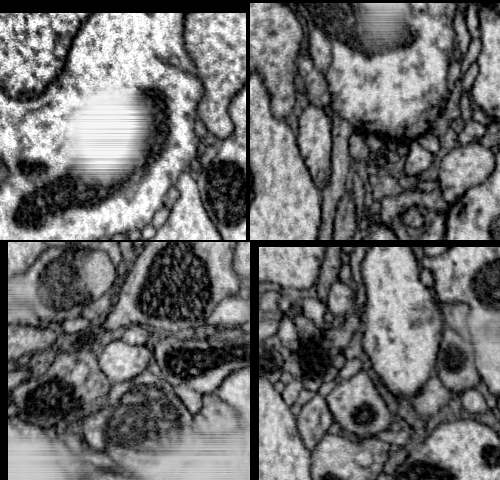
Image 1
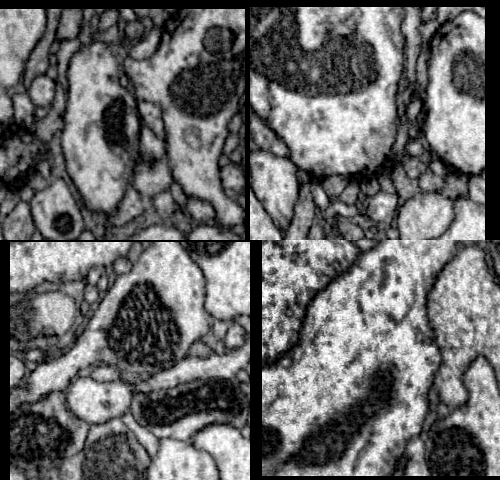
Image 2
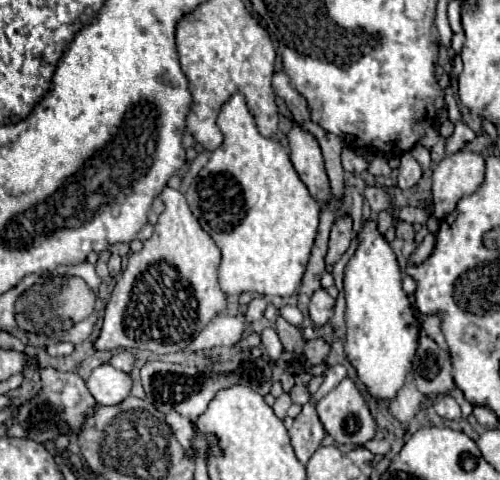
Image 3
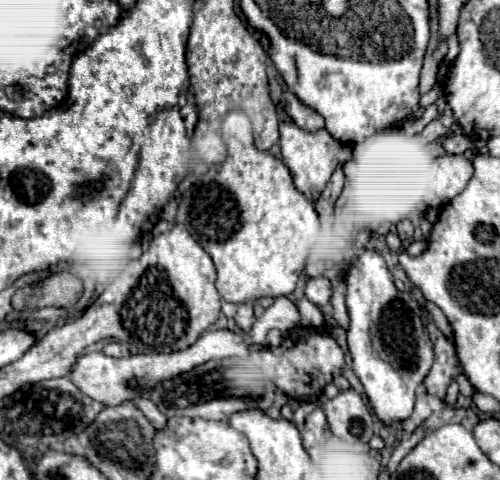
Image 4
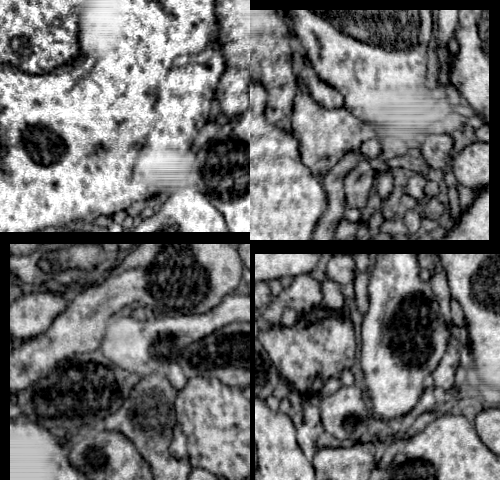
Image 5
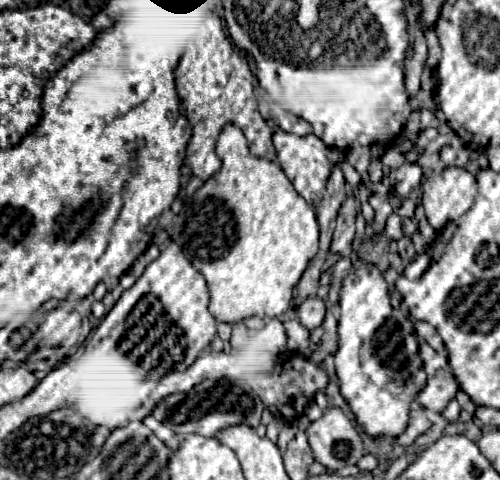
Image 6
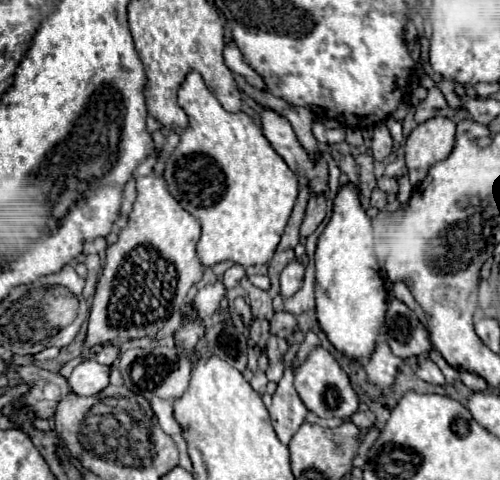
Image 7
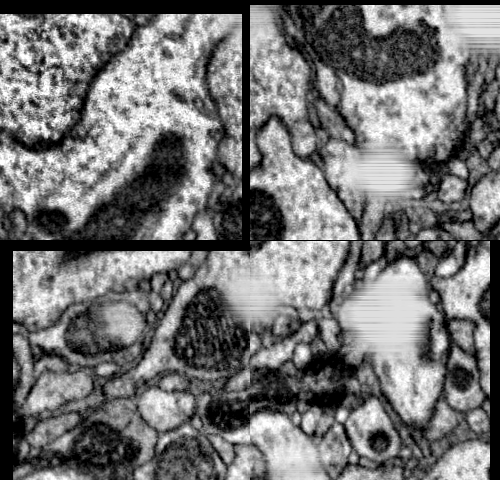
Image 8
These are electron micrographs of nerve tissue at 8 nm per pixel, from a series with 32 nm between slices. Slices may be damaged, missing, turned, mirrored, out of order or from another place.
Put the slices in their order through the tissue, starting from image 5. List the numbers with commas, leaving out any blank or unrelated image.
5, 4, 6, 2, 8, 1, 3, 7

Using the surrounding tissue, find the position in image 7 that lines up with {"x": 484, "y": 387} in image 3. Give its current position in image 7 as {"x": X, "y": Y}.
{"x": 463, "y": 347}

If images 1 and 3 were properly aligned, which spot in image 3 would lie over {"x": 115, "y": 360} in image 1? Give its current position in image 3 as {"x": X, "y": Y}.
{"x": 103, "y": 384}

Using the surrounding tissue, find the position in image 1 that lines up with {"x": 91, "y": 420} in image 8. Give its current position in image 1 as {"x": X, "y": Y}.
{"x": 48, "y": 374}

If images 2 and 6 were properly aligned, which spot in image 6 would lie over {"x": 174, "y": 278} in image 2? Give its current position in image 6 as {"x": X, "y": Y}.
{"x": 177, "y": 287}

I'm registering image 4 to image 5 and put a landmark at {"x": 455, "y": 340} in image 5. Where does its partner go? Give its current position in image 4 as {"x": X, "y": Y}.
{"x": 444, "y": 346}

